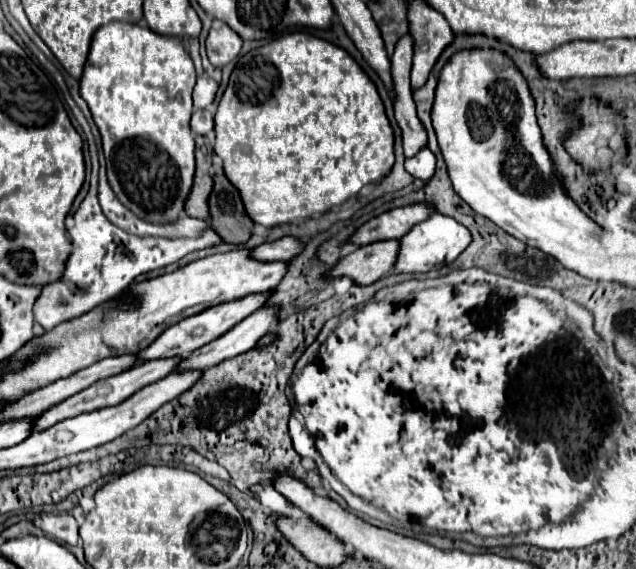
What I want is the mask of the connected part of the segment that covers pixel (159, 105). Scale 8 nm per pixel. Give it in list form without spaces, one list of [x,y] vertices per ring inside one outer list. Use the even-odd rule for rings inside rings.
[[[109,22],[101,26],[91,40],[91,52],[79,86],[81,98],[87,102],[101,132],[107,176],[117,200],[151,224],[171,224],[179,220],[181,214],[185,214],[185,200],[195,176],[195,140],[189,130],[195,68],[181,40],[159,36],[139,24]]]

